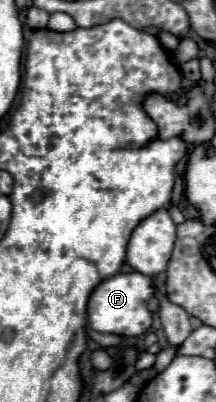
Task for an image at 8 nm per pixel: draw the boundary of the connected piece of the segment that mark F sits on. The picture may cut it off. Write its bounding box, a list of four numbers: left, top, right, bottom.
[88,271,154,337]

